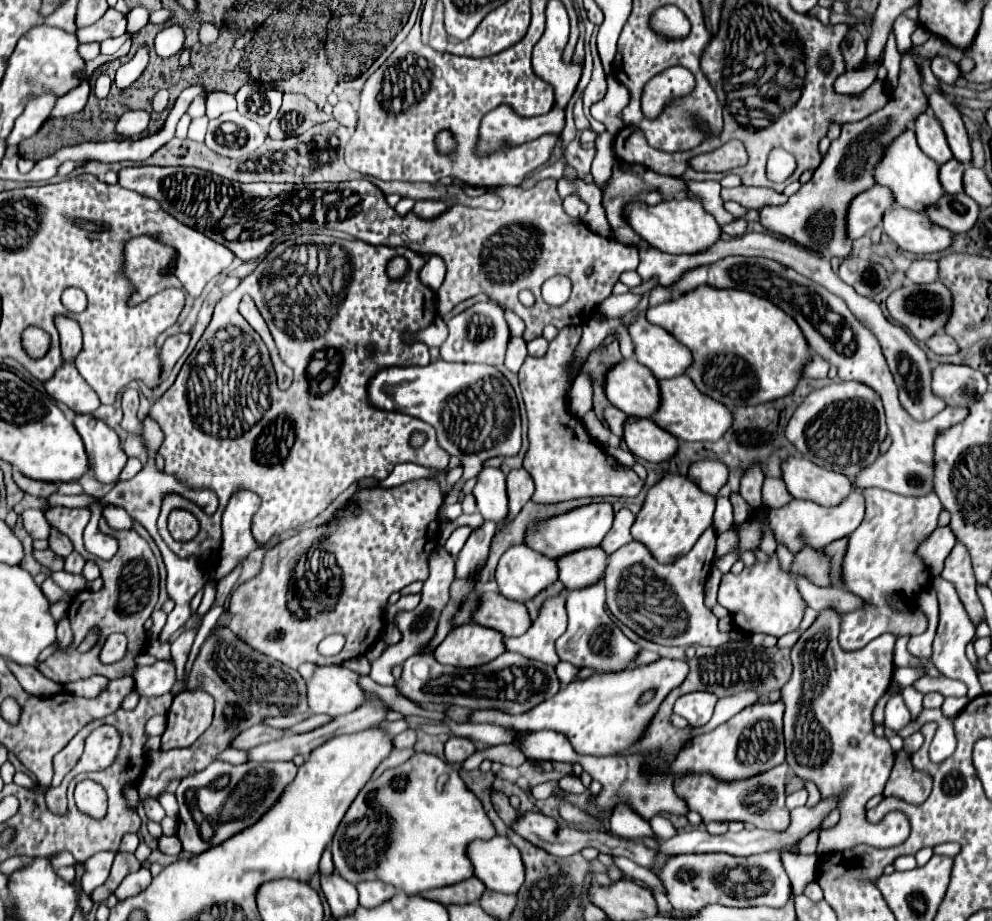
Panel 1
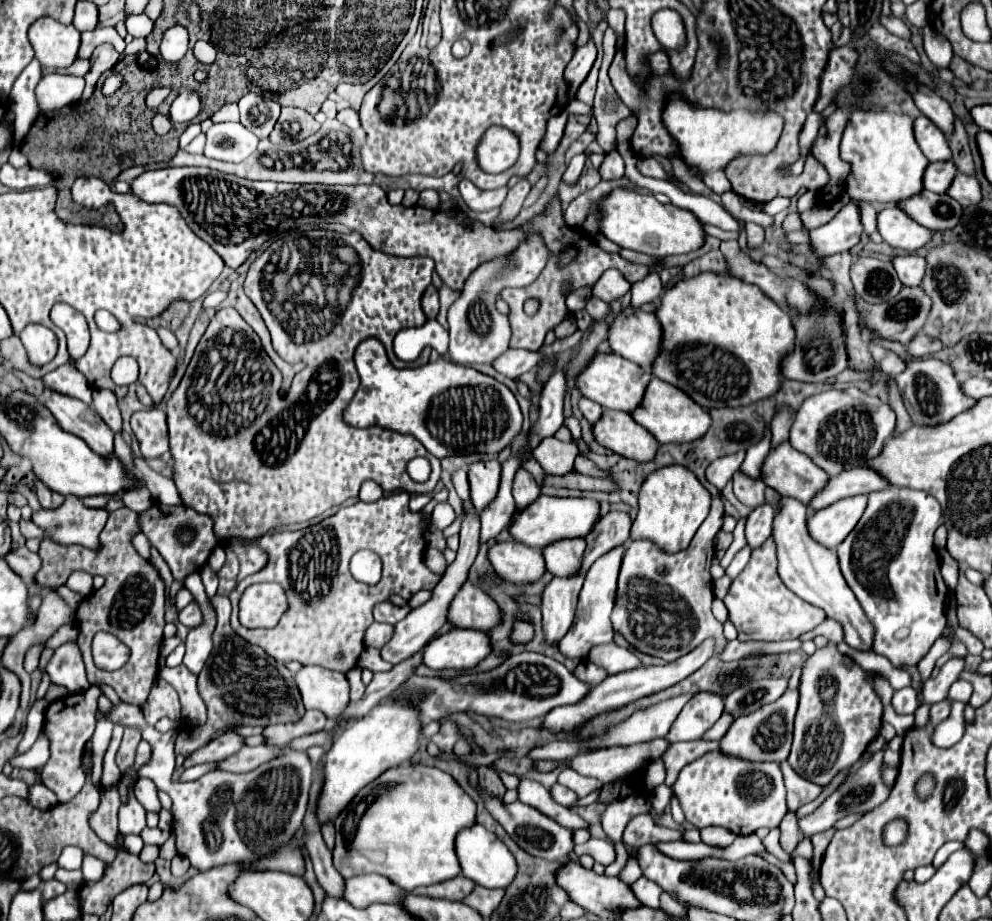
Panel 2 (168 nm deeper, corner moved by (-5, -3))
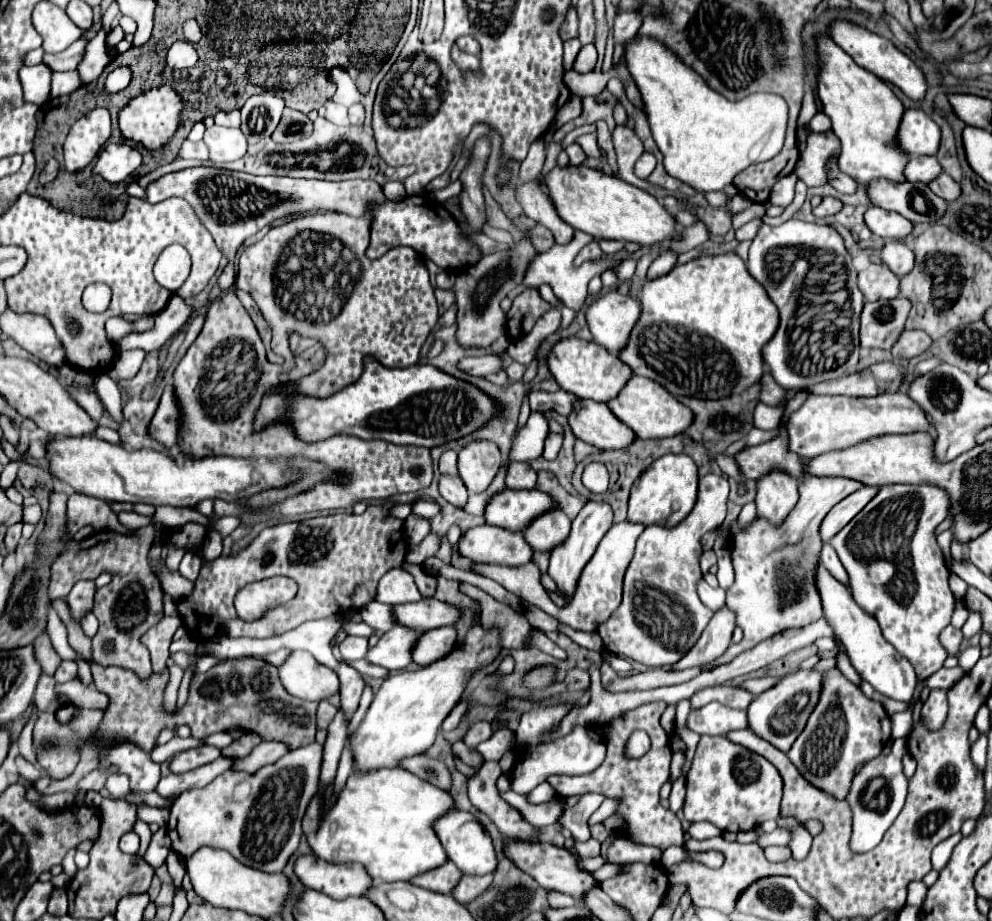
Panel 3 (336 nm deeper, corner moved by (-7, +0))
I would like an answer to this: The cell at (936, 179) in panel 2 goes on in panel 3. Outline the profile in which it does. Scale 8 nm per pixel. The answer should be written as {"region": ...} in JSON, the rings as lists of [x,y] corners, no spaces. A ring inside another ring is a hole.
{"region":[[[911,157],[907,161],[907,171],[905,179],[907,181],[921,181],[921,183],[929,183],[931,179],[935,179],[941,169],[939,169],[939,161],[935,157]]]}

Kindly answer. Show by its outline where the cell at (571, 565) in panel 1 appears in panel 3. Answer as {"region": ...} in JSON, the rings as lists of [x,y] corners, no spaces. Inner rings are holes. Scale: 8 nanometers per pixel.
{"region":[[[555,509],[545,511],[539,519],[533,519],[527,525],[527,531],[523,531],[523,537],[535,551],[551,551],[569,535],[569,529],[571,519],[561,509]]]}

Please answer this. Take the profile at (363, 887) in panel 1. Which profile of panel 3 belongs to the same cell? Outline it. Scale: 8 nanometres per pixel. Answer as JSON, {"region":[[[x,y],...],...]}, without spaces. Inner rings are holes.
{"region":[[[301,855],[295,861],[295,875],[299,877],[299,881],[307,887],[307,889],[315,889],[319,893],[325,893],[333,899],[345,899],[345,897],[359,897],[363,895],[369,887],[371,887],[371,877],[365,871],[365,867],[361,867],[359,863],[327,863],[323,859],[319,859],[317,855]]]}

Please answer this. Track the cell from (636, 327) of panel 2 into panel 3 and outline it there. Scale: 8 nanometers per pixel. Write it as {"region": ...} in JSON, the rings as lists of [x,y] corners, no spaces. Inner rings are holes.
{"region":[[[617,291],[601,293],[585,311],[593,341],[611,353],[619,353],[639,317],[639,303]]]}

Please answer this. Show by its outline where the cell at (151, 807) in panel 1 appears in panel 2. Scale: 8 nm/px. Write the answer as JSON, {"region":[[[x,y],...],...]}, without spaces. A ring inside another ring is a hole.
{"region":[[[139,778],[137,784],[135,784],[135,796],[147,812],[161,812],[161,804],[159,804],[159,798],[157,798],[157,788],[151,780]]]}

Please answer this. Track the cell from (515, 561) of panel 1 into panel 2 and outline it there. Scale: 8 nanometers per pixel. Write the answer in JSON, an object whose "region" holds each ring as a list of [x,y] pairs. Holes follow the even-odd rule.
{"region":[[[495,542],[489,546],[489,562],[493,564],[495,572],[499,578],[503,578],[505,582],[523,586],[523,584],[533,584],[537,582],[547,570],[545,570],[545,558],[541,554],[541,550],[533,550],[531,546],[525,546],[521,542]]]}

